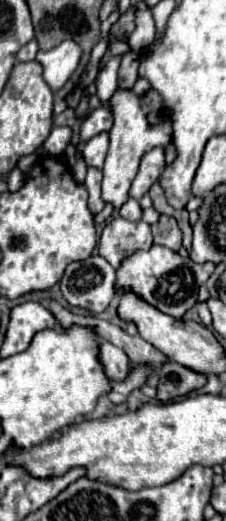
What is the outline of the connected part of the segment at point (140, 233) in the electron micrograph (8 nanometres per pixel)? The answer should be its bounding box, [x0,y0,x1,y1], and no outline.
[97,216,153,268]

